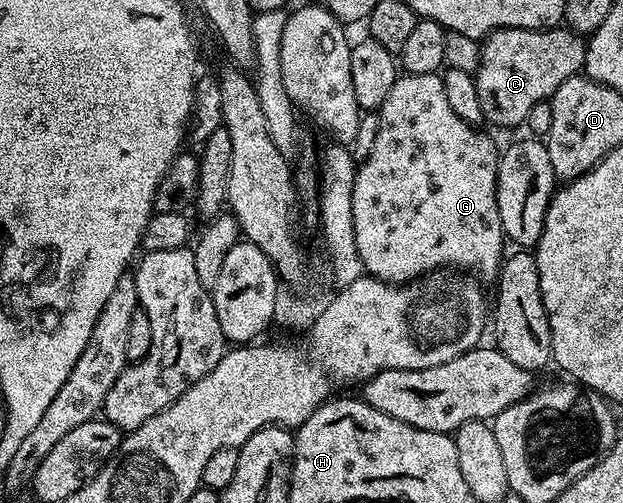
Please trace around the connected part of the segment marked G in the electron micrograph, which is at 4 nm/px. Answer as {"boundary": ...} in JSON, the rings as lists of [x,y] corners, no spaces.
{"boundary":[[[431,73],[430,75],[407,75],[397,76],[394,87],[390,87],[390,95],[386,95],[386,103],[380,106],[379,115],[381,126],[378,127],[377,139],[374,141],[369,157],[359,162],[354,179],[354,243],[358,243],[358,255],[364,264],[365,274],[376,277],[380,281],[389,283],[403,283],[414,281],[428,276],[430,273],[447,270],[455,267],[460,271],[473,269],[475,276],[495,278],[499,274],[500,266],[506,256],[506,238],[502,219],[498,215],[498,195],[496,194],[496,176],[498,175],[498,163],[500,153],[496,145],[477,126],[463,121],[450,107],[446,99],[443,76]]]}

